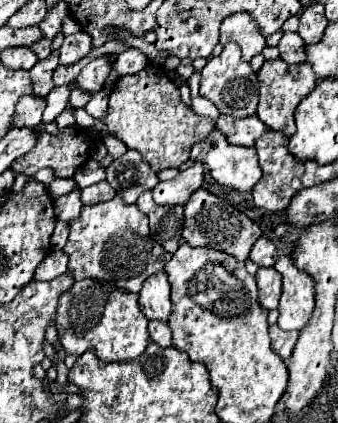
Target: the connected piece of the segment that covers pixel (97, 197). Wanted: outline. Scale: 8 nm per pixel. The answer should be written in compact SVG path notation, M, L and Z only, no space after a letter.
M105 180L99 182L99 184L95 184L95 186L89 186L89 188L81 190L81 202L83 202L83 206L105 202L105 200L111 200L115 196L117 196L117 192Z

